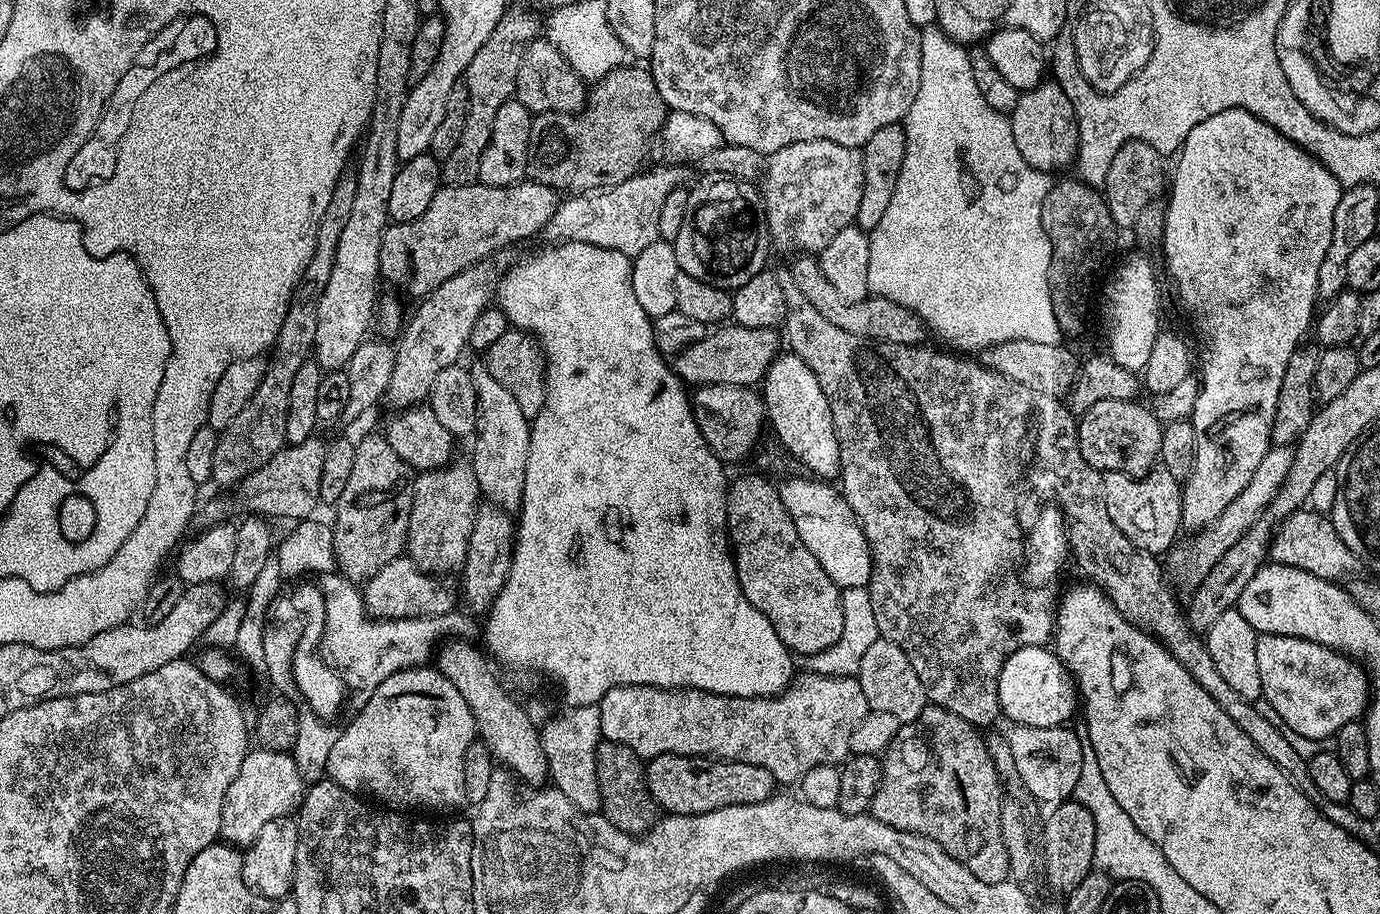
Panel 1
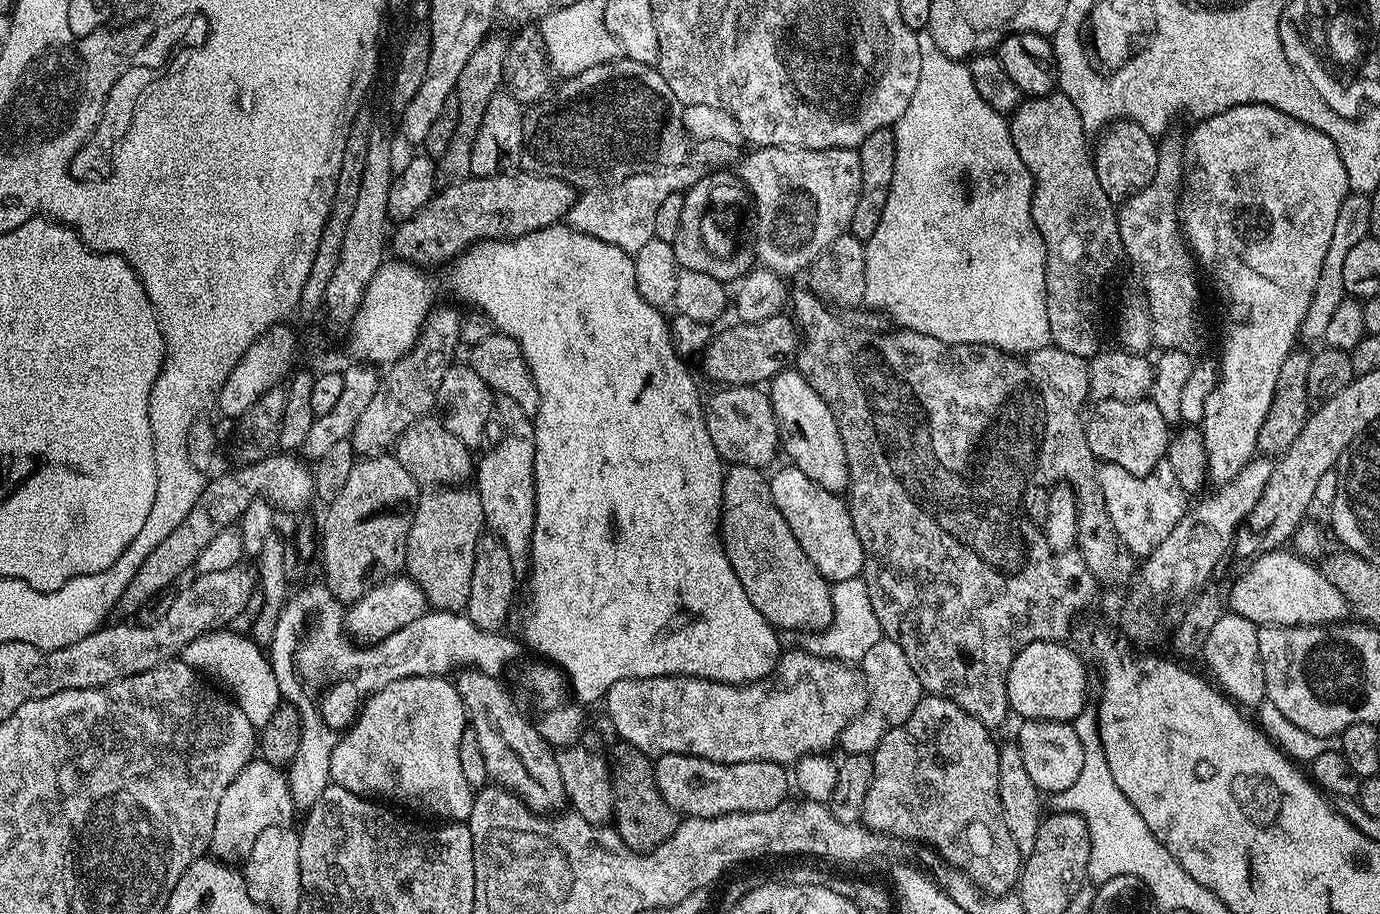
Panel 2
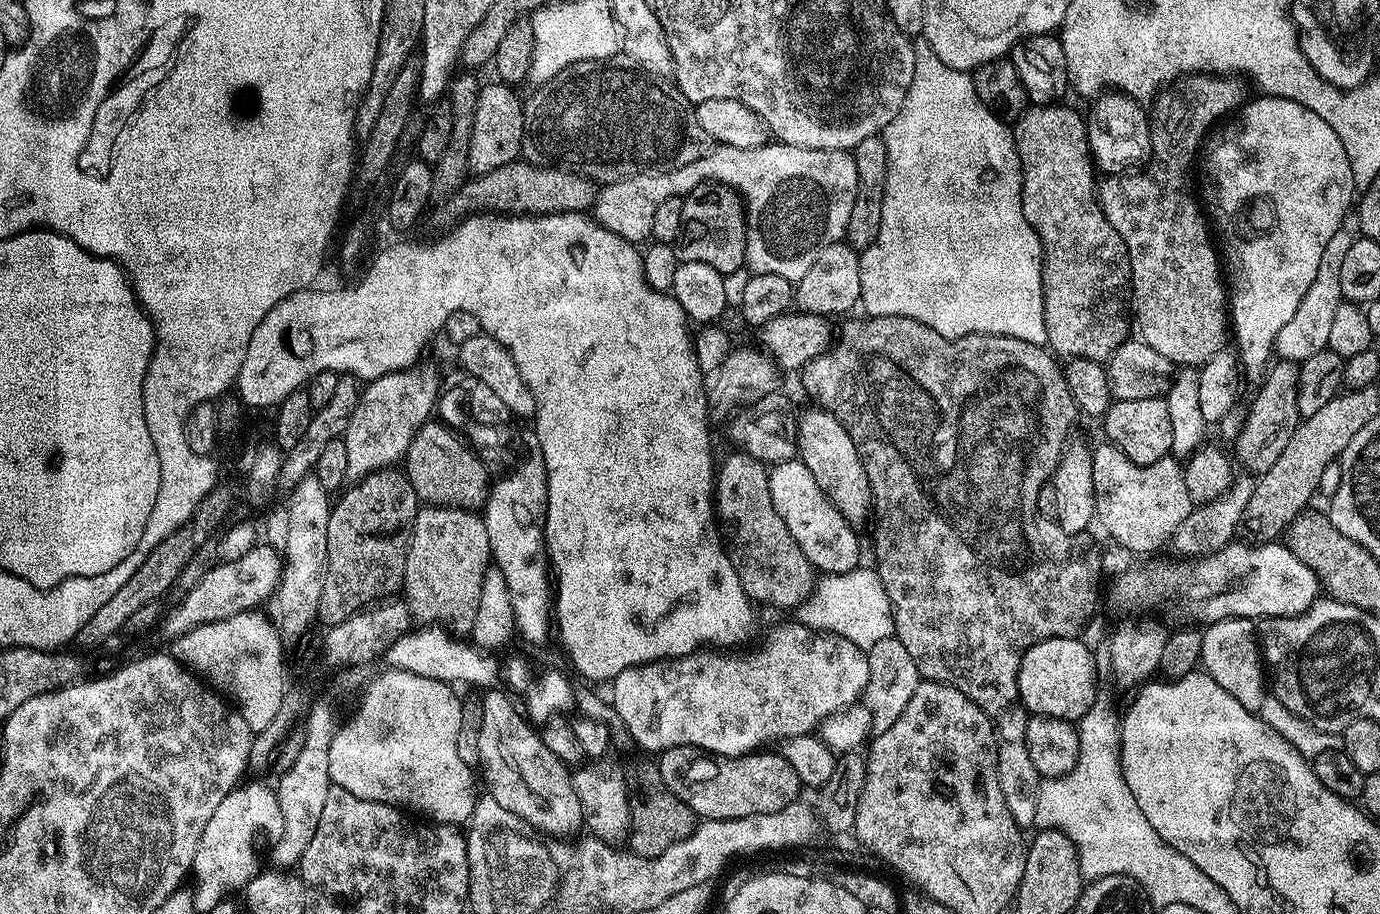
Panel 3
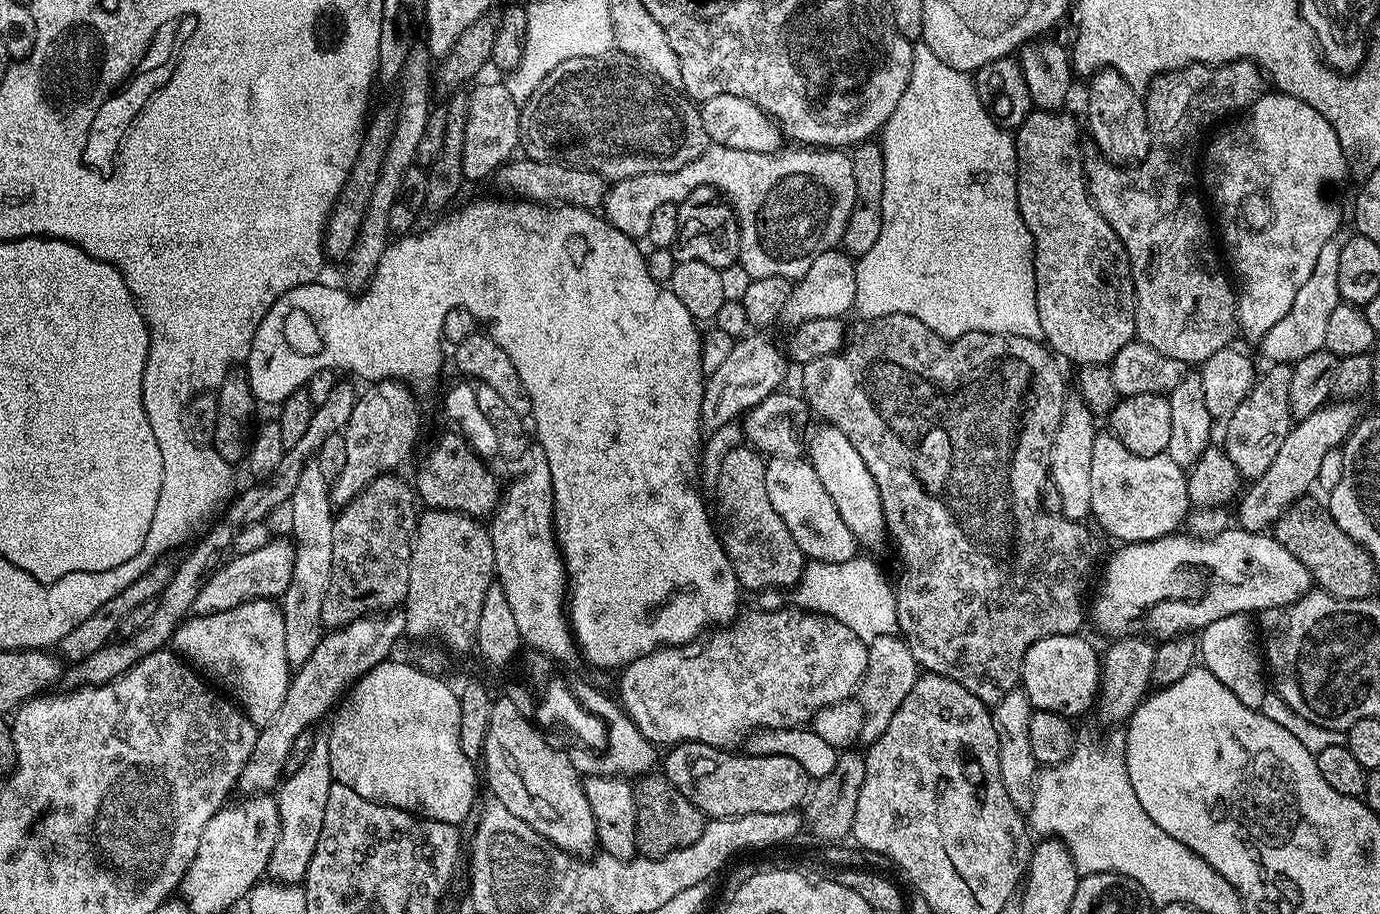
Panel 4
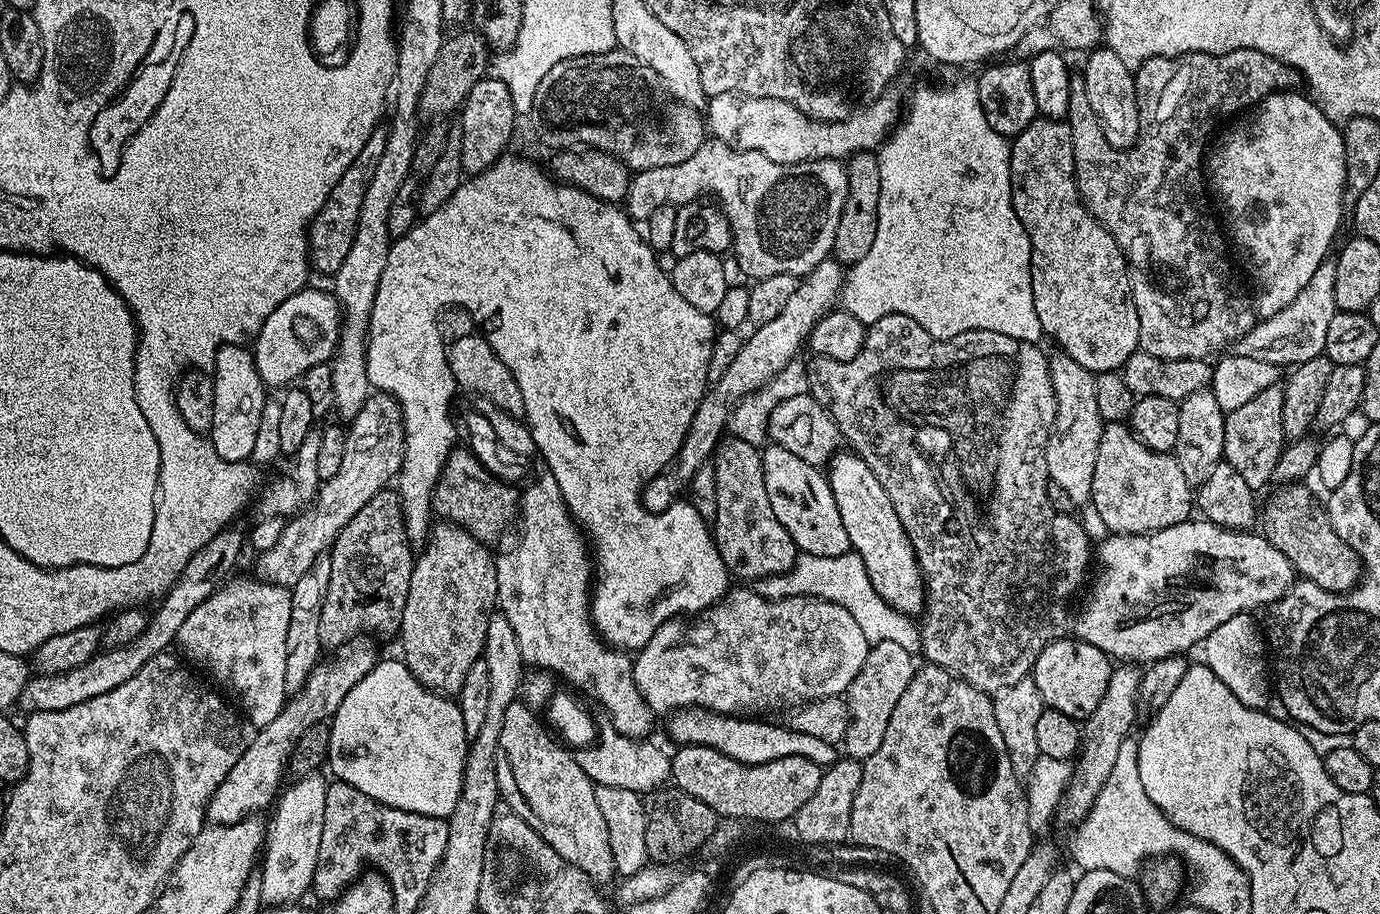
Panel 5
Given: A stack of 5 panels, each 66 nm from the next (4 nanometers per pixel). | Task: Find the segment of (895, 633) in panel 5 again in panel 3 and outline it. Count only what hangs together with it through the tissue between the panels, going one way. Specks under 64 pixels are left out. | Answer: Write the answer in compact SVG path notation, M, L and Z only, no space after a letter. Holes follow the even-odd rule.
M858 566L842 574L824 574L815 581L807 604L801 605L798 618L807 628L821 634L840 636L858 648L870 649L893 635L892 607L880 576L871 567Z

